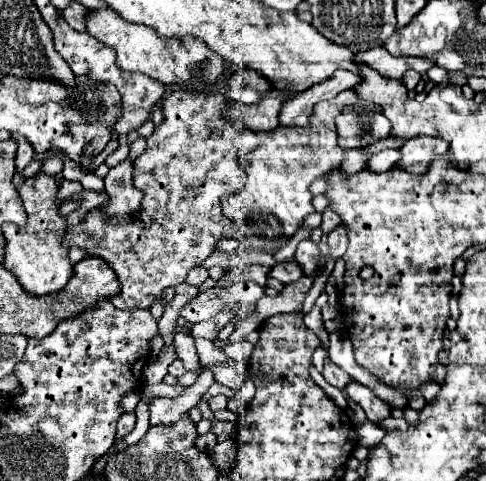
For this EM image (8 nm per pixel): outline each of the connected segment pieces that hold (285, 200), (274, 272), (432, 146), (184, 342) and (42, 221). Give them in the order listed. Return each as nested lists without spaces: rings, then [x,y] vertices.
[[[320,102],[314,106],[308,126],[278,126],[274,132],[262,134],[264,144],[240,156],[246,184],[234,196],[222,198],[222,212],[238,224],[252,248],[272,254],[290,240],[304,218],[314,212],[308,186],[332,168],[338,168],[344,158],[334,126],[334,116],[340,114],[340,110],[342,104]]]
[[[292,260],[292,262],[280,262],[276,264],[272,270],[270,270],[270,276],[276,278],[278,282],[282,284],[290,284],[290,282],[296,282],[300,276],[304,276],[302,268]]]
[[[416,136],[414,140],[406,140],[406,144],[400,148],[402,160],[400,166],[406,168],[406,172],[422,174],[426,172],[428,160],[438,156],[440,152],[448,152],[446,140],[434,140],[430,136]]]
[[[176,334],[176,336],[174,336],[174,346],[176,346],[176,354],[178,354],[178,358],[184,362],[186,370],[200,374],[200,372],[202,372],[202,366],[200,366],[200,362],[198,362],[198,354],[196,354],[192,336]]]
[[[44,172],[26,178],[22,186],[18,186],[18,194],[26,206],[26,228],[18,228],[16,224],[6,224],[2,228],[6,238],[4,266],[18,278],[26,292],[42,296],[60,292],[66,282],[72,278],[72,264],[68,260],[68,248],[62,248],[62,236],[66,234],[68,222],[58,214],[56,206],[56,180]]]

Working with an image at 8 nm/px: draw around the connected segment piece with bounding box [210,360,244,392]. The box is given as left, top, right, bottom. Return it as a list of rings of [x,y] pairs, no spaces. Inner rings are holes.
[[[228,360],[226,364],[212,364],[210,370],[214,372],[216,384],[222,384],[222,386],[230,388],[232,392],[238,392],[244,384],[244,378],[238,376],[234,370],[234,360]]]

